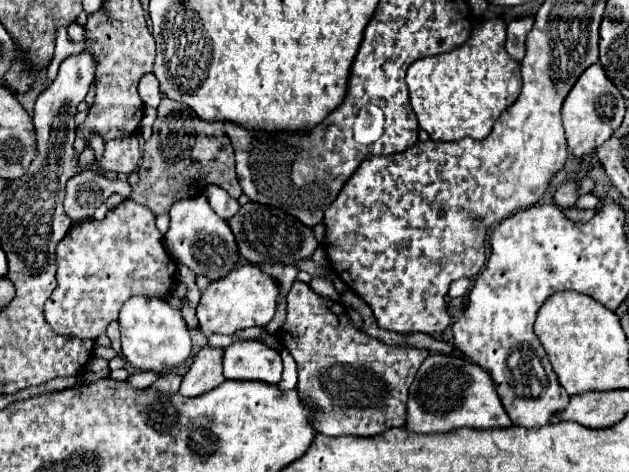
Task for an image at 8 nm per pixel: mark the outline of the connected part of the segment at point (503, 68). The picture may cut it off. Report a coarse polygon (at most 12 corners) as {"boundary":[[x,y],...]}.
{"boundary":[[506,24],[406,72],[432,140],[482,140],[522,90]]}

